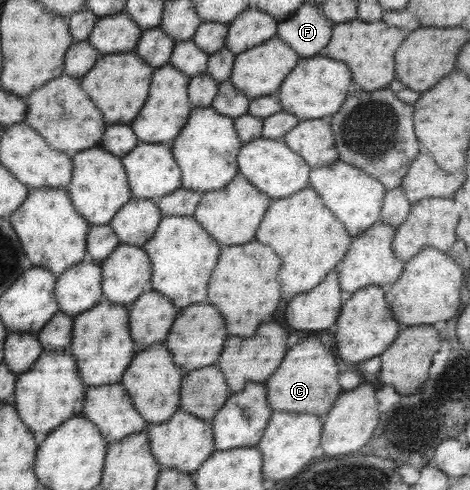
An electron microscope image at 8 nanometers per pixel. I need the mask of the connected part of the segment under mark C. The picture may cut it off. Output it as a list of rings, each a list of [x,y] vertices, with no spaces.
[[[309,337],[305,341],[299,341],[295,347],[291,347],[285,359],[281,361],[279,369],[263,382],[267,390],[267,403],[275,412],[311,414],[323,419],[343,392],[338,380],[339,376],[335,355],[323,345],[319,337]]]

